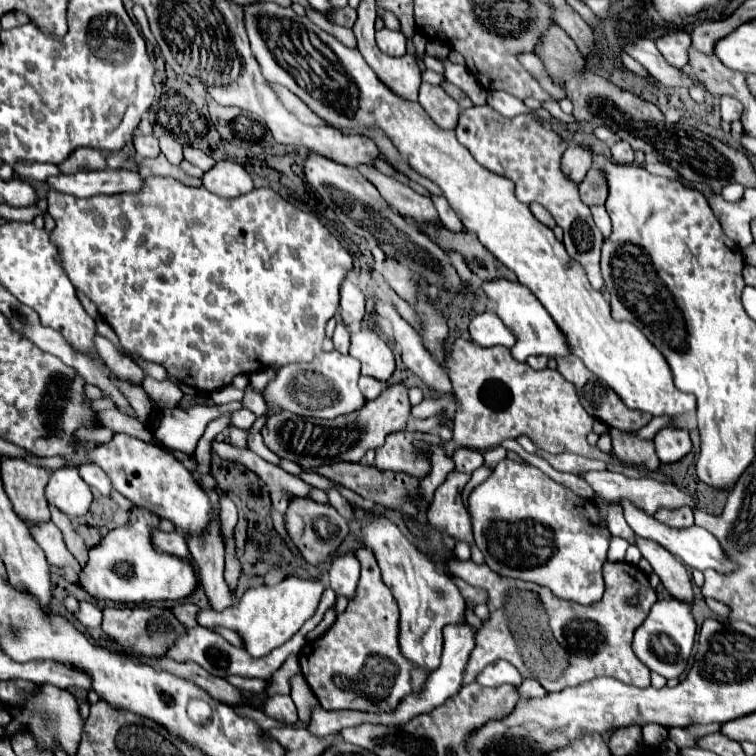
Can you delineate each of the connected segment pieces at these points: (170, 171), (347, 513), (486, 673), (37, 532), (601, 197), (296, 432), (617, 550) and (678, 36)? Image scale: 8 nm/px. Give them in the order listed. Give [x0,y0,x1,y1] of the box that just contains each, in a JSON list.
[[137,155,201,187],[326,488,354,522],[477,661,523,687],[31,521,79,573],[579,165,607,205],[261,385,409,467],[609,537,629,561],[657,31,691,67]]

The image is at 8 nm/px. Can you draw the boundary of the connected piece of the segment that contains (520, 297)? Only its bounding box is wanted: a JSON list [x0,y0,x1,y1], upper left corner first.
[483,279,571,361]

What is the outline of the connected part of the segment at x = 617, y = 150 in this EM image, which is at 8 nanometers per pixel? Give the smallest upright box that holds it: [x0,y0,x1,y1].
[611,141,635,165]

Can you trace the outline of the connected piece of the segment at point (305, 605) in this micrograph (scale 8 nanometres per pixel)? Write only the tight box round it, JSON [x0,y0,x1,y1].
[197,577,325,659]

